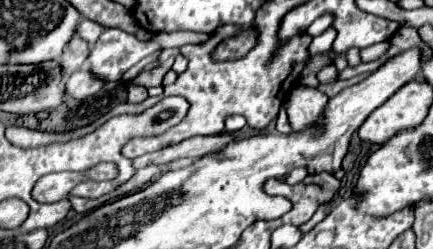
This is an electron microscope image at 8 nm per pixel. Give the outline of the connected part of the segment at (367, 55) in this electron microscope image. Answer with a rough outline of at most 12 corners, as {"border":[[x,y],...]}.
{"border":[[381,42],[361,50],[361,60],[369,62],[385,54],[389,42]]}

